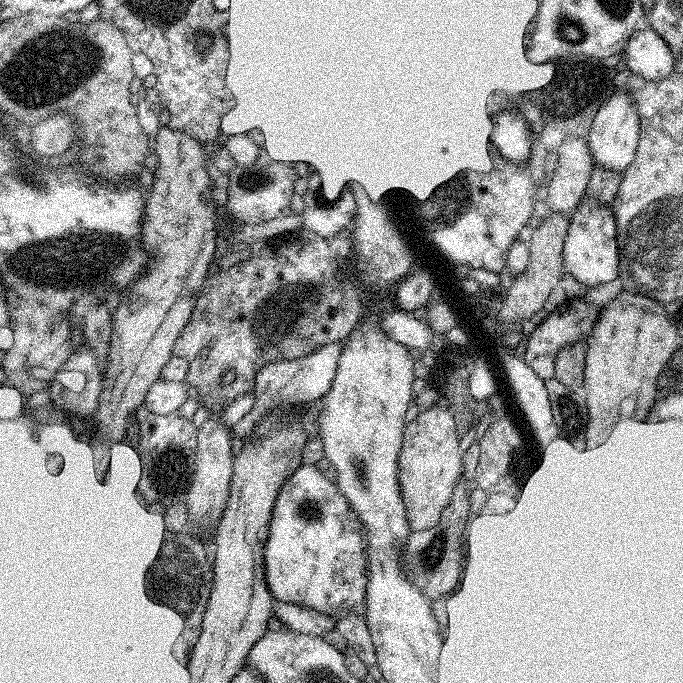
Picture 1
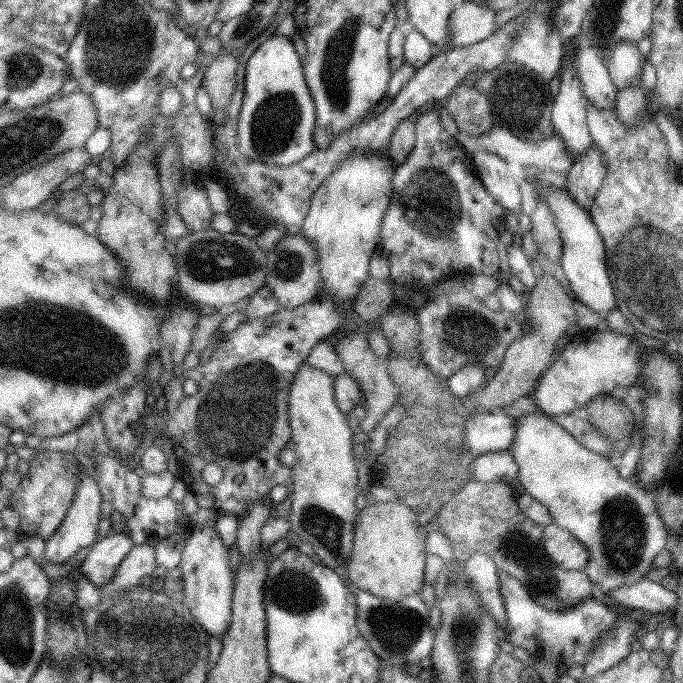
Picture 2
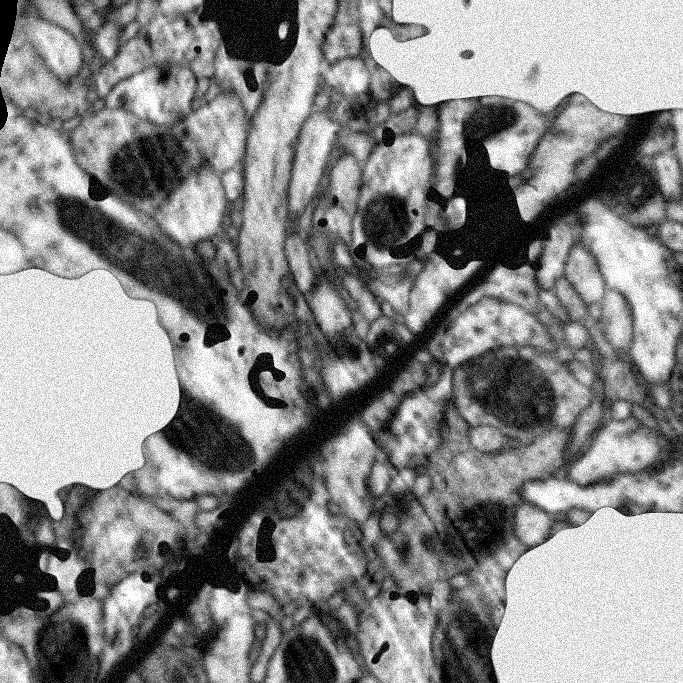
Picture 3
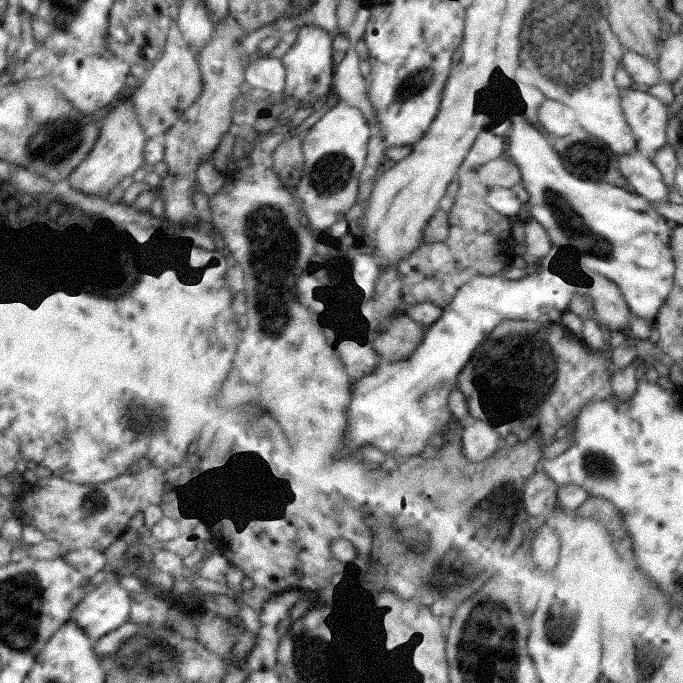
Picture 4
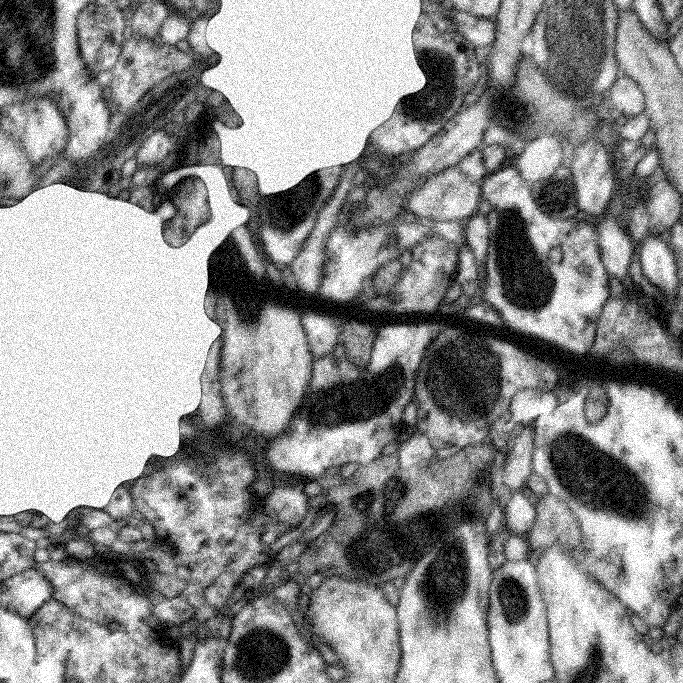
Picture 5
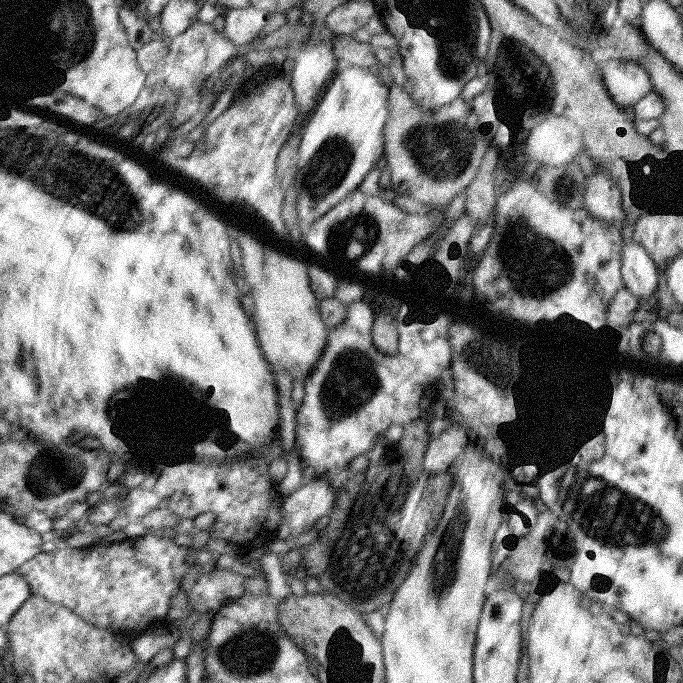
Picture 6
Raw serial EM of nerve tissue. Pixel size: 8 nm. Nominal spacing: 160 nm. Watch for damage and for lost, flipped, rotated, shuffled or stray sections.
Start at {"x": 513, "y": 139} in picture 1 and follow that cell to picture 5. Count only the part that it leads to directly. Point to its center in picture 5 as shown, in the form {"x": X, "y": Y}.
{"x": 350, "y": 416}

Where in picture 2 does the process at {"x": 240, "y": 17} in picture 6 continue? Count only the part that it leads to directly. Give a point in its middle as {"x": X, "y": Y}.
{"x": 239, "y": 1}

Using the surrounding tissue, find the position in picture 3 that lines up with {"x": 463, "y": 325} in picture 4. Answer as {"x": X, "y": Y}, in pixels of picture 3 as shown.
{"x": 467, "y": 336}

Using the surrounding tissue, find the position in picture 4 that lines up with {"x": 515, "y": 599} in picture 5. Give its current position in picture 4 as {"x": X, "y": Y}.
{"x": 564, "y": 615}

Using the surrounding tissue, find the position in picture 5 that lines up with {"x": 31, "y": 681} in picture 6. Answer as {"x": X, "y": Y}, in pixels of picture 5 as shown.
{"x": 77, "y": 674}

